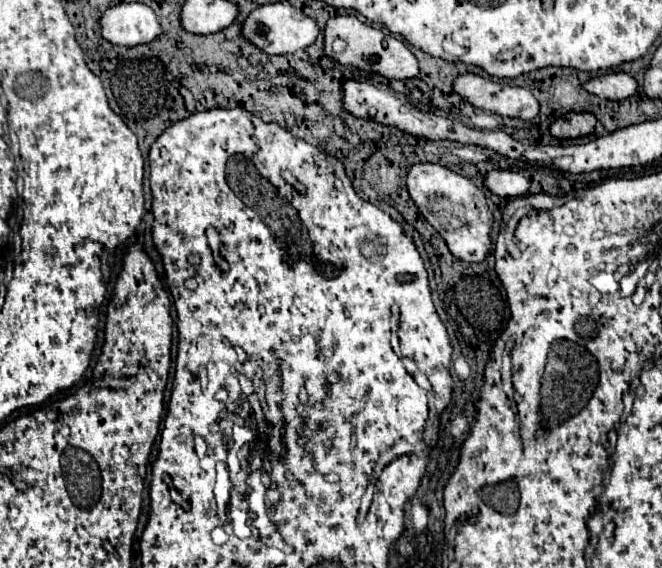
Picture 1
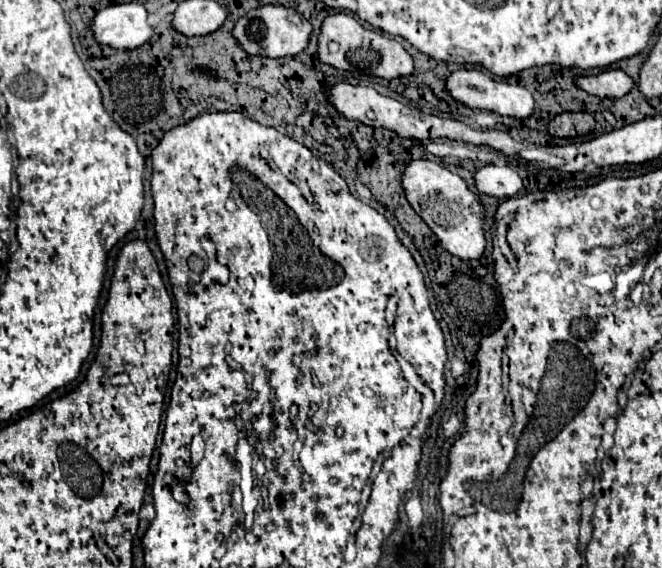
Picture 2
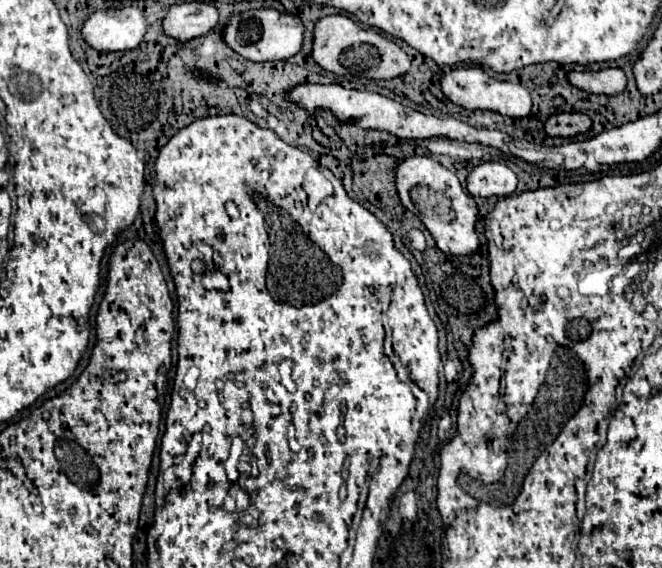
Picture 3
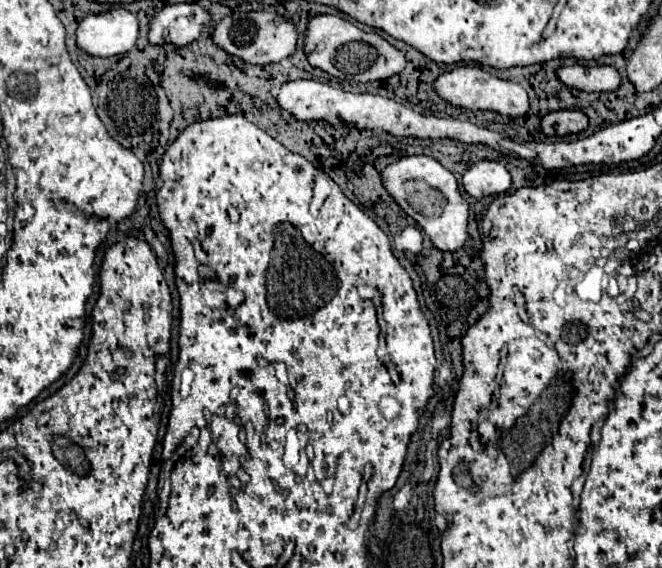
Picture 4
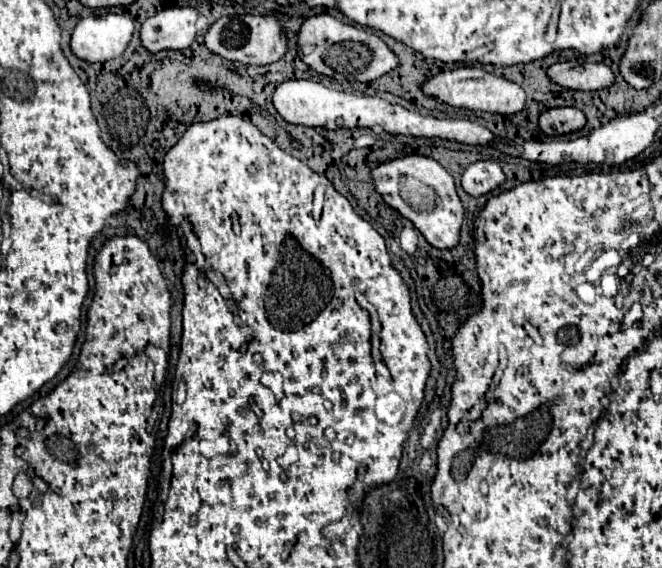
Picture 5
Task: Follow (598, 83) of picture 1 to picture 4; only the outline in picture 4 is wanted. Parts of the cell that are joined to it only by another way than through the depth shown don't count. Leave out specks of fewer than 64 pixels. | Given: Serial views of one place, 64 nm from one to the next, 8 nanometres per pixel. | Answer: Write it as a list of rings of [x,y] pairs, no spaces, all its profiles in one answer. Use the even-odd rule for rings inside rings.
[[[560,66],[556,76],[568,88],[584,92],[612,92],[620,86],[620,74],[612,66]]]

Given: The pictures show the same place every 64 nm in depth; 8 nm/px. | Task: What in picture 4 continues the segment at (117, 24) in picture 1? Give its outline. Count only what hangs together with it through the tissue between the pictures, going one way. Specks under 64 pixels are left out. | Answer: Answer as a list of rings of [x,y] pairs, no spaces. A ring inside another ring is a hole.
[[[110,10],[86,16],[76,30],[82,52],[98,58],[126,54],[138,38],[138,20],[126,10]]]

